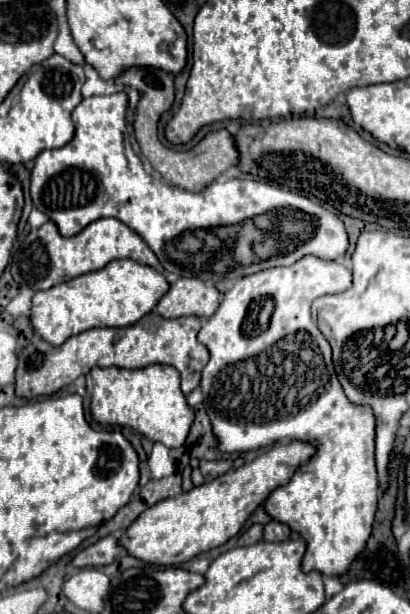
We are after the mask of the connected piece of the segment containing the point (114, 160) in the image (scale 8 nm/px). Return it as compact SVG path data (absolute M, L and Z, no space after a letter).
M124 92L84 98L72 112L72 120L76 124L74 138L62 148L38 154L30 182L32 202L38 210L48 214L52 222L56 222L62 236L74 236L90 222L112 216L144 238L166 272L182 276L182 268L186 268L186 278L190 278L190 270L198 270L194 268L194 260L190 260L190 230L230 226L290 206L302 212L312 212L312 216L316 216L316 232L296 250L252 264L250 272L270 266L290 266L306 254L322 260L336 260L344 256L348 248L344 224L329 206L316 198L308 200L298 192L270 184L259 176L242 173L236 167L219 176L204 192L186 192L178 186L152 178L146 174L140 157L128 140L126 116L128 98Z

